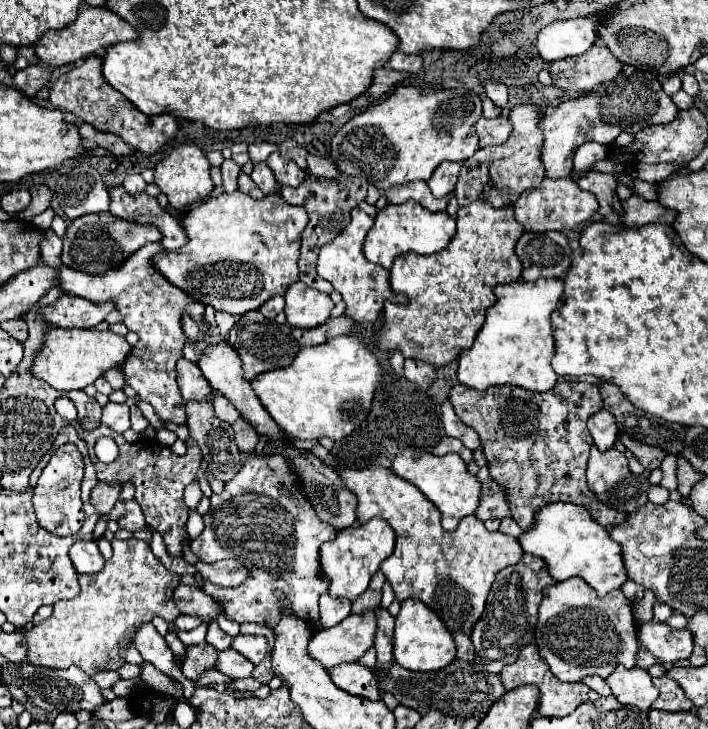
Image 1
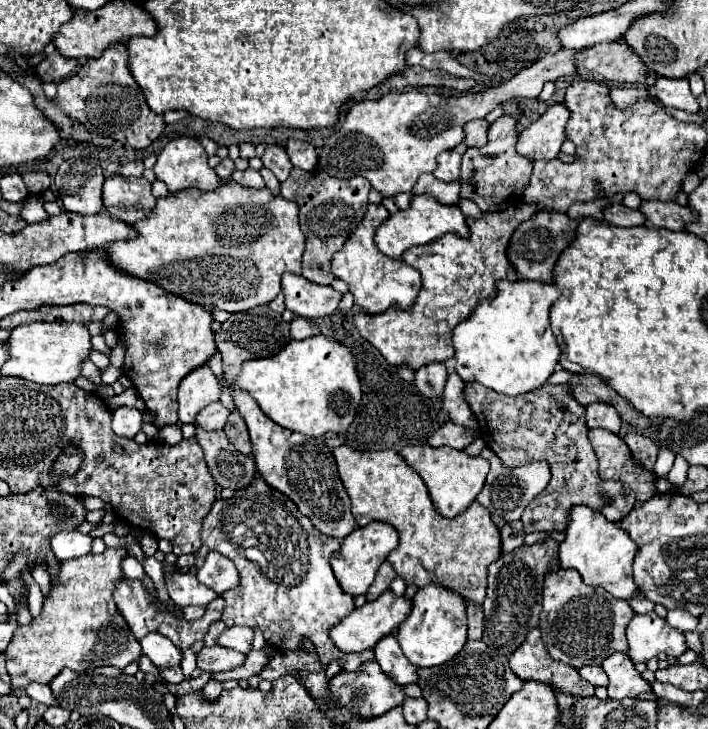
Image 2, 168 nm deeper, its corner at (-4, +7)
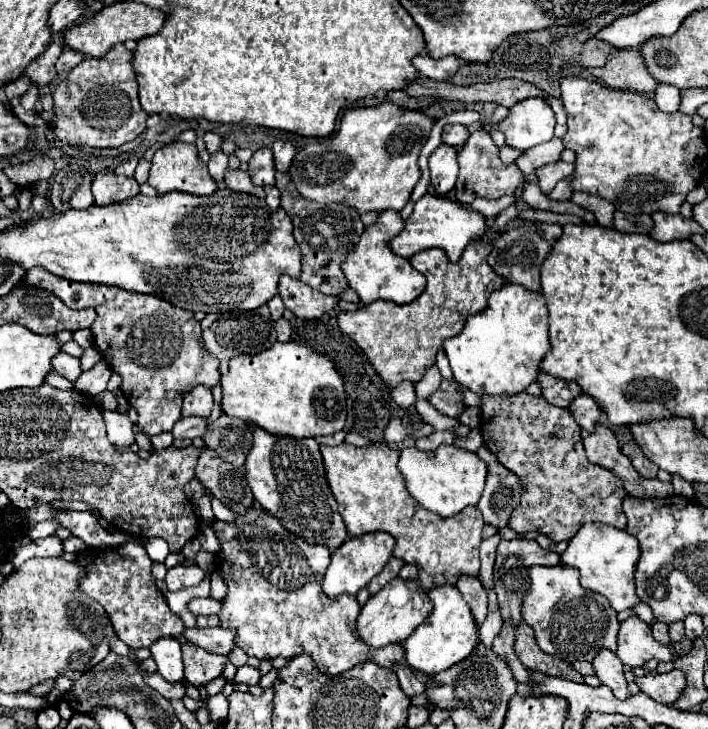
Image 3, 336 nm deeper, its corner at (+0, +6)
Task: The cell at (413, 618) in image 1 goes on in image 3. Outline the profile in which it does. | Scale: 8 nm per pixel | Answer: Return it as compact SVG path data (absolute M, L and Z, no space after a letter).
M434 587L428 591L428 599L432 601L432 613L426 617L422 625L416 627L416 631L402 643L406 663L426 675L438 673L448 669L450 665L456 665L466 655L472 653L472 649L478 643L478 629L474 625L470 607L462 599L460 591L456 587Z

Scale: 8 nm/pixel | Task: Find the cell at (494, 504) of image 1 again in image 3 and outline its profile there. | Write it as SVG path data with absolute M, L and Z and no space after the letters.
M484 445L476 451L476 455L486 461L488 467L486 485L478 501L478 509L484 515L484 523L490 523L494 527L506 527L510 513L520 505L524 485L514 473L502 467L502 463Z

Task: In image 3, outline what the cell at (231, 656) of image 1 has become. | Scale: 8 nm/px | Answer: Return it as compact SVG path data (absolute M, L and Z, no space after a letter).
M184 643L182 653L184 653L184 677L188 683L196 687L206 685L214 677L222 675L228 663L228 655L208 653L206 649L192 643Z

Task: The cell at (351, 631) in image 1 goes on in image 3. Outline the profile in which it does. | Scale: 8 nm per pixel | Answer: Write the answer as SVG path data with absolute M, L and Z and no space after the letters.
M396 577L394 581L386 583L376 595L368 599L368 603L360 609L356 621L358 637L372 647L384 647L390 643L402 643L430 613L430 599L420 589L418 581L402 581Z

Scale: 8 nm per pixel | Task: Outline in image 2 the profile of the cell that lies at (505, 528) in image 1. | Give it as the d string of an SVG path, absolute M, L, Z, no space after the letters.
M508 522L500 528L500 536L502 536L502 554L512 552L516 548L520 548L524 544L524 530L522 530L522 522Z

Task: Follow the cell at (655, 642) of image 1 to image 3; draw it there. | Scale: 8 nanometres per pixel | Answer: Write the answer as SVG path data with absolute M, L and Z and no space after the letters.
M632 615L622 621L618 631L618 651L616 655L626 667L644 665L650 659L656 661L676 661L676 651L672 645L664 645L654 639L652 627L640 617Z

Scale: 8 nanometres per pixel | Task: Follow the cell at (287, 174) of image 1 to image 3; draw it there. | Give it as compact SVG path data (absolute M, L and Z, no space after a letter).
M258 149L252 159L250 159L250 177L256 185L274 185L276 179L274 179L274 173L276 173L276 167L274 167L274 157L272 157L272 149Z

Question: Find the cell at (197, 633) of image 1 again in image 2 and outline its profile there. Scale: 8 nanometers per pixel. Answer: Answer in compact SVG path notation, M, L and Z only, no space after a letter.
M144 554L140 556L140 564L144 566L144 570L146 570L146 574L152 578L152 582L154 582L154 586L156 586L156 592L158 592L158 598L160 598L160 602L164 602L166 606L168 606L168 594L164 594L166 592L166 586L164 586L164 572L162 572L162 564L156 560L156 558L146 558Z

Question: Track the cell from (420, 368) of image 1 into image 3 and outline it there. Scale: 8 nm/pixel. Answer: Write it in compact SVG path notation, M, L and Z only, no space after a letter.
M432 365L430 369L426 369L424 377L414 385L416 397L418 397L418 399L428 399L432 393L436 393L436 389L440 387L440 383L442 383L440 371L438 371L436 365Z

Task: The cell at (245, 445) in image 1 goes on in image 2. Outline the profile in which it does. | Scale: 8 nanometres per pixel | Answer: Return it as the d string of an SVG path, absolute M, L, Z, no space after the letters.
M236 410L228 416L228 422L224 426L224 434L226 434L226 438L230 440L230 444L238 452L242 452L246 456L252 454L252 444L250 444L250 436L248 436L246 422L244 422L244 418Z

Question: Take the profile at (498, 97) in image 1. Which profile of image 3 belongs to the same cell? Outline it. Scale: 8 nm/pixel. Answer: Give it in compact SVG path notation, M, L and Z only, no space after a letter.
M416 55L412 59L412 65L416 67L416 71L420 71L422 75L436 79L436 81L446 81L450 79L456 69L458 69L458 61L456 57L442 57L442 59L432 59L428 55Z

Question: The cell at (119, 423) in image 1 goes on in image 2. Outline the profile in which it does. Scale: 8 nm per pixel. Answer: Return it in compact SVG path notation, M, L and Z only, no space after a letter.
M120 406L112 412L112 430L118 434L118 436L124 436L124 438L134 438L140 428L142 428L142 414L136 410L136 408L130 408L130 406Z

